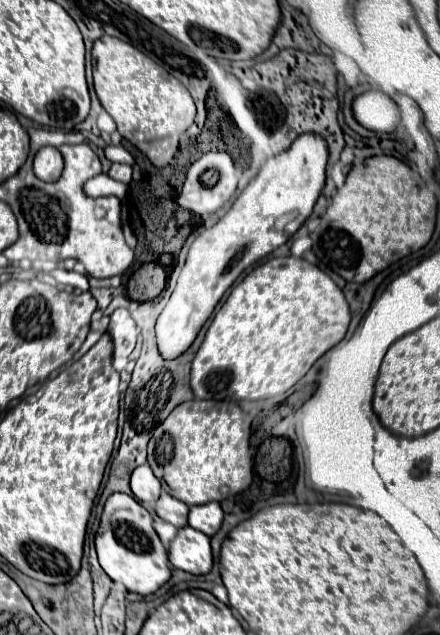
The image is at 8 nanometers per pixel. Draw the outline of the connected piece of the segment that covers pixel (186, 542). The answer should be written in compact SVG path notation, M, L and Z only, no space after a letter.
M191 526L177 530L167 554L173 568L189 574L207 574L213 566L209 538Z

